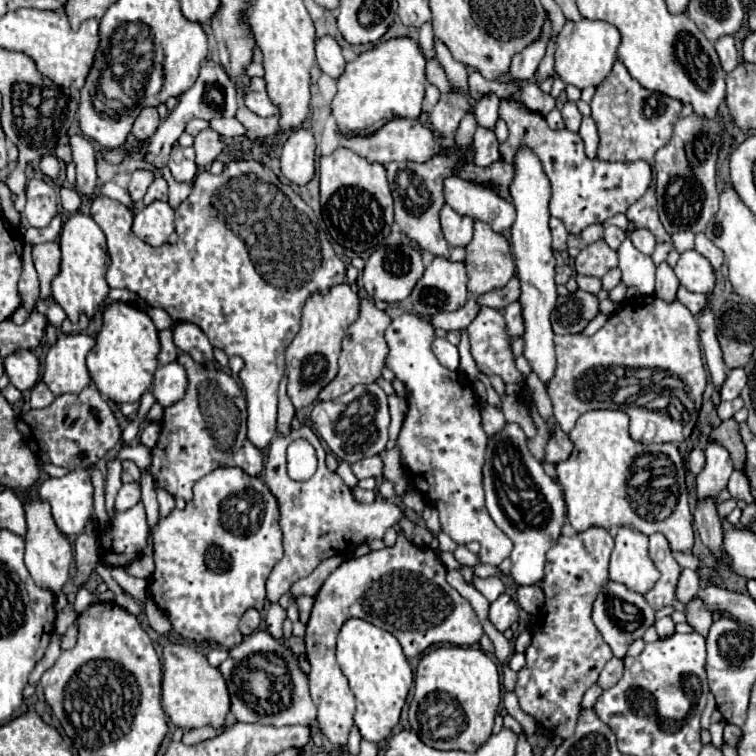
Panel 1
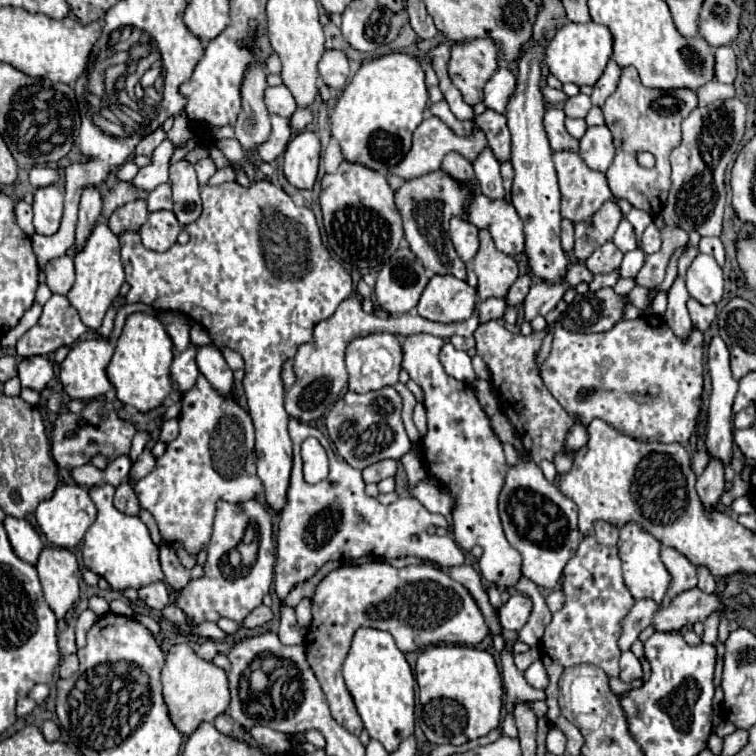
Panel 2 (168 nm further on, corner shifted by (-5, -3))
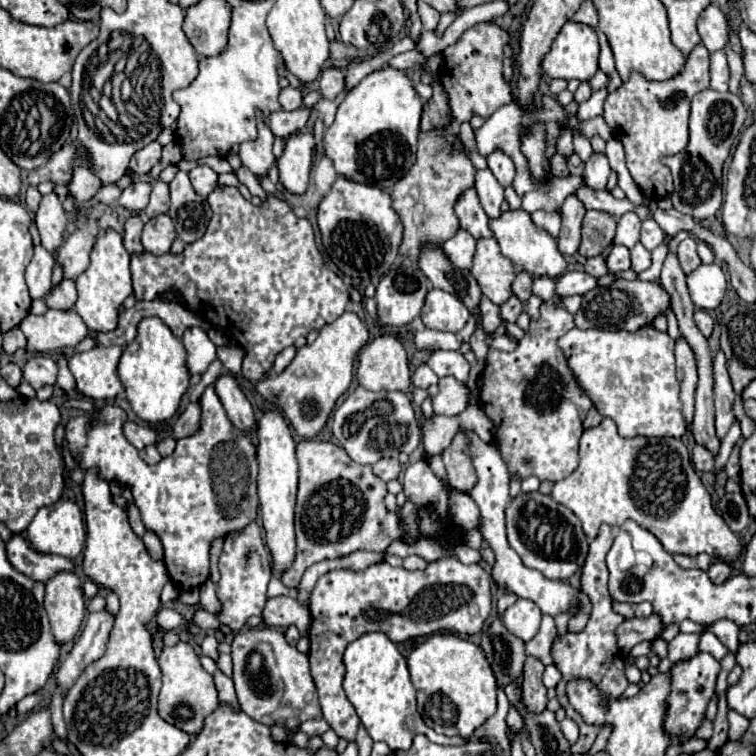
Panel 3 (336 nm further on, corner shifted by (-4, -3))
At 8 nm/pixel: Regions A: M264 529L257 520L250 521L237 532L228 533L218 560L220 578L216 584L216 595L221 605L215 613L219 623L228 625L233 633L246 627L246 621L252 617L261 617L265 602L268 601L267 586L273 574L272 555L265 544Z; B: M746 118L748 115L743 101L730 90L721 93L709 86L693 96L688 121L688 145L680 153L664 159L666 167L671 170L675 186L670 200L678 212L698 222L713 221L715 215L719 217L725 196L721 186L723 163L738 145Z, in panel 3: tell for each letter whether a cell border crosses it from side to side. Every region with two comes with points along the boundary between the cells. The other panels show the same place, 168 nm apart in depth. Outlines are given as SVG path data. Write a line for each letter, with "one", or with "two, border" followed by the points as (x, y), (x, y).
A: one
B: one

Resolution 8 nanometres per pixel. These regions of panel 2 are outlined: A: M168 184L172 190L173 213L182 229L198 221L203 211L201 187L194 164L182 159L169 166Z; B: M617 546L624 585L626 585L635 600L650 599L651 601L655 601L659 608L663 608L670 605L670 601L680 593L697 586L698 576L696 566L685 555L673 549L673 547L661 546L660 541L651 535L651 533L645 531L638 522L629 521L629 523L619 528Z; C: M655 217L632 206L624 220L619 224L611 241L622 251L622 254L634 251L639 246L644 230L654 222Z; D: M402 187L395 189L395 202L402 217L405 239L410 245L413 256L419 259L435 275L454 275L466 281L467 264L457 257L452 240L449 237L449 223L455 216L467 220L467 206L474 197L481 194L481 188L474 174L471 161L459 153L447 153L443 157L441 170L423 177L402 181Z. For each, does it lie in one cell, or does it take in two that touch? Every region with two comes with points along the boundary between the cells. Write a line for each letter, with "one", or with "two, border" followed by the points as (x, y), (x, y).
A: one
B: two, border (661, 546), (659, 555), (669, 573), (670, 581), (659, 605)
C: two, border (624, 218), (633, 227), (638, 240)
D: two, border (440, 170), (455, 180), (467, 193), (463, 200), (460, 215)

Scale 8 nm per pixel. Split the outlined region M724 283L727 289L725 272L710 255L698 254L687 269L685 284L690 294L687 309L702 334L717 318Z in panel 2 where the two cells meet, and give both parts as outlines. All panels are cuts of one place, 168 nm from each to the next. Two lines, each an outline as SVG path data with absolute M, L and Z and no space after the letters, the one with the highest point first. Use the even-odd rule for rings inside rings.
M698 254L692 261L690 267L687 269L685 276L685 284L690 294L690 298L695 299L702 305L720 305L720 299L722 299L722 291L724 291L724 283L727 289L727 281L725 278L725 272L723 272L722 266L717 263L716 259L710 255Z
M689 298L687 301L687 309L693 321L695 328L701 331L702 334L711 326L716 320L719 305L702 305L693 298Z

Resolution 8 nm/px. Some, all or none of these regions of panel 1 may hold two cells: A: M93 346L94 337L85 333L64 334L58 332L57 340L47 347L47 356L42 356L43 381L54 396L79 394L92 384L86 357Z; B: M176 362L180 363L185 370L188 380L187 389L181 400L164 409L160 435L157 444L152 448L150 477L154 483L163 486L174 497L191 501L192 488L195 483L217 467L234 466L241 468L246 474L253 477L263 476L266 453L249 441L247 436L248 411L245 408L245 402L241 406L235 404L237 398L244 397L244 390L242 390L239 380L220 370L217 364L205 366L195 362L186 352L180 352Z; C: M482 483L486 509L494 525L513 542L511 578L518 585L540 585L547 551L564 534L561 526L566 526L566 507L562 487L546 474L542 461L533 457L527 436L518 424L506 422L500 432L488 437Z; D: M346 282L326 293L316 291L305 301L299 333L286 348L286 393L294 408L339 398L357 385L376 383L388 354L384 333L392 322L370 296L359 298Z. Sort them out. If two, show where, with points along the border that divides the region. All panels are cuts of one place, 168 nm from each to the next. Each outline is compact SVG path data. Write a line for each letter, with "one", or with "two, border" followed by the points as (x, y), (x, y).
A: one
B: one
C: one
D: two, border (360, 299), (358, 315), (343, 333), (336, 374), (319, 391), (316, 400)

